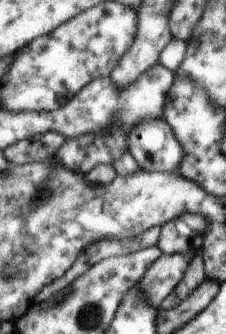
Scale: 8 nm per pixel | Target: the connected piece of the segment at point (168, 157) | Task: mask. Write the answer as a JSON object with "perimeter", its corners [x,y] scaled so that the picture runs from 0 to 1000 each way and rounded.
{"perimeter":[[[650,350],[588,374],[566,449],[624,509],[664,515],[765,515],[810,476],[810,440],[721,350]]]}

